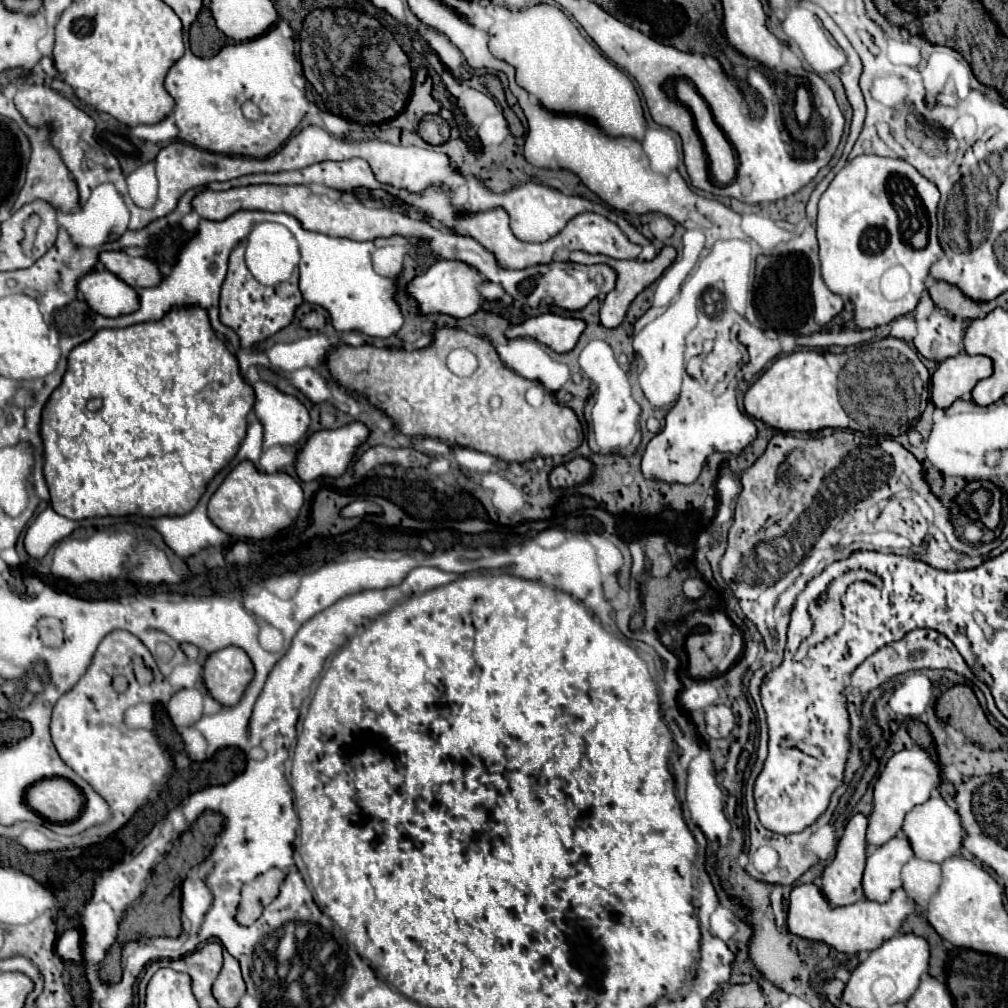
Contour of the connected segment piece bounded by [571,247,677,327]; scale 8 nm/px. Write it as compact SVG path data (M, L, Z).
M663 247L663 249L657 253L657 257L655 257L653 261L639 261L639 259L635 259L635 261L619 261L619 259L611 259L611 257L607 257L607 255L591 255L591 253L585 253L585 251L573 251L573 253L571 253L571 261L575 261L575 263L581 263L581 261L595 261L595 263L605 263L605 265L609 265L609 267L615 269L615 273L617 273L617 283L615 283L615 289L613 289L611 293L607 293L607 297L605 297L605 301L603 301L603 305L601 305L601 323L603 323L605 327L617 327L617 325L621 325L621 321L623 321L623 317L625 317L625 313L627 313L631 301L633 301L645 287L649 287L649 285L673 263L675 255L677 255L677 253L675 253L673 247Z

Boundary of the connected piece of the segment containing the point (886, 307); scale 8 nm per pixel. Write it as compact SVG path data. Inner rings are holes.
M859 155L853 161L849 161L835 175L829 189L821 195L817 217L817 241L823 281L833 293L847 297L855 305L853 321L859 331L887 325L893 319L907 315L917 307L921 293L925 291L925 277L929 275L929 267L943 255L943 249L937 241L937 203L937 187L923 175L919 175L919 171L913 165L909 165L903 159L879 155ZM913 241L921 241L921 247L915 247ZM893 265L901 265L909 273L909 291L905 297L897 301L885 299L879 289L881 275Z

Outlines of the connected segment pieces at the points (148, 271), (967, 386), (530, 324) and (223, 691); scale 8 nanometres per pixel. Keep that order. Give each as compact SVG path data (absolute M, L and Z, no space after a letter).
M124 250L104 251L101 253L101 263L105 269L137 289L157 287L163 281L159 265L149 257L131 257Z
M961 353L957 357L941 361L931 377L931 395L935 407L951 407L953 401L961 399L965 393L971 393L973 387L981 379L987 379L991 373L991 359L983 355Z
M543 313L519 325L509 327L505 331L505 337L507 339L529 337L547 345L555 353L567 353L575 347L583 329L585 329L585 323L581 319L571 319L571 317L555 315L555 313Z
M225 647L209 655L203 665L205 689L223 707L237 705L251 679L253 663L239 647Z

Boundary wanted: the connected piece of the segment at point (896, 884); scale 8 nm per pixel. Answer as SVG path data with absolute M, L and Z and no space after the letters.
M903 835L893 837L889 843L877 847L867 859L863 871L863 893L867 899L885 903L891 893L901 887L901 867L913 857L913 849Z

